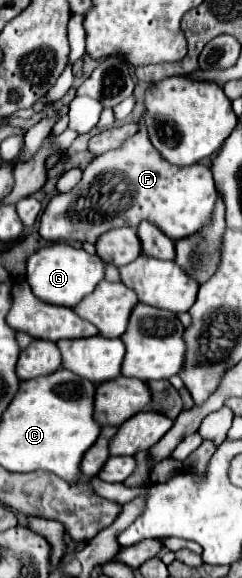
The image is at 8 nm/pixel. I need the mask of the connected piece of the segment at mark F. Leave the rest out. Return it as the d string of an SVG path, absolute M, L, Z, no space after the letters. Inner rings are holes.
M142 118L138 121L138 125L137 133L129 141L125 141L125 145L121 149L103 153L103 157L93 159L85 167L83 179L75 189L71 189L69 193L59 193L49 201L49 205L45 207L45 211L41 215L41 227L39 227L39 235L43 239L47 239L51 243L69 241L69 239L81 241L81 243L85 243L85 241L95 243L99 239L99 235L103 235L109 229L115 229L121 225L137 227L143 219L151 219L151 221L157 221L157 225L161 225L161 229L165 229L165 233L169 233L169 237L173 237L173 241L177 241L177 239L195 235L201 229L211 225L215 203L217 203L217 189L213 183L213 175L209 173L209 167L205 167L201 163L189 165L189 167L169 165L151 145L147 127Z

